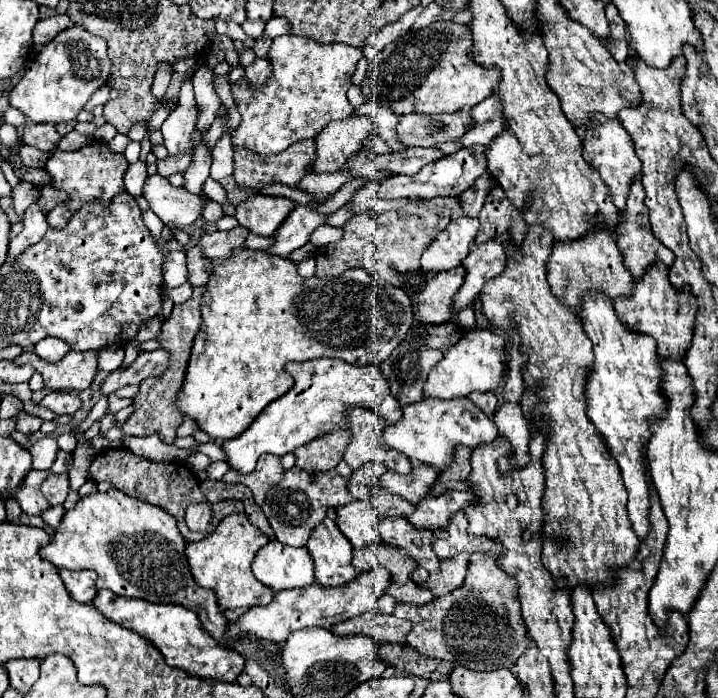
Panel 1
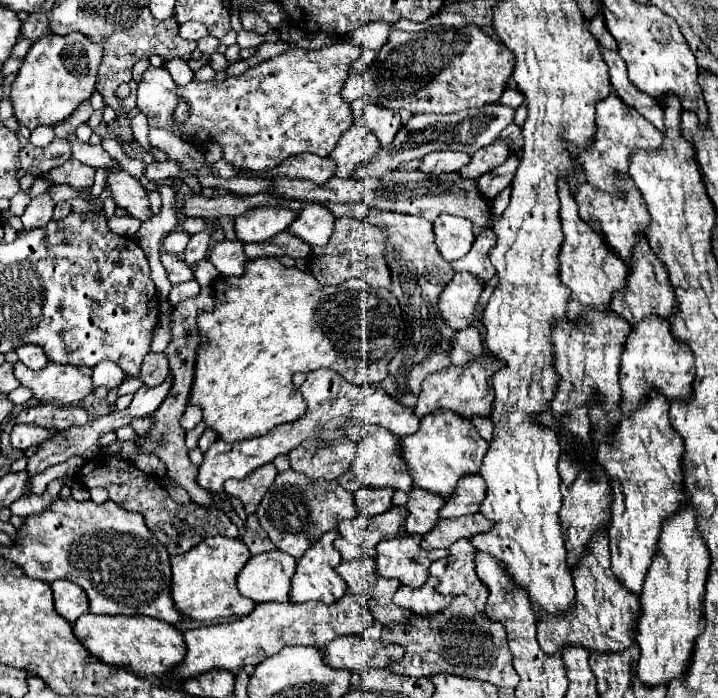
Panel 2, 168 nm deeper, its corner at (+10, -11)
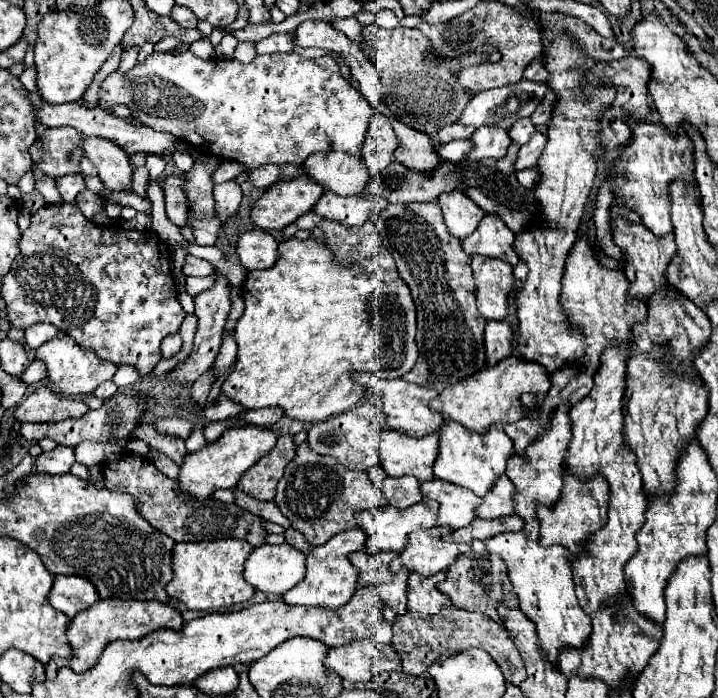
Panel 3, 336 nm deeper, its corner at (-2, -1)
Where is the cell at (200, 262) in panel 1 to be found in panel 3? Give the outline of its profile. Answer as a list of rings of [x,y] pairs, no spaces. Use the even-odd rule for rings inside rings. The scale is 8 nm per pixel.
[[[232,179],[232,181],[226,181],[226,183],[220,183],[220,185],[214,185],[214,211],[216,211],[216,217],[226,223],[230,217],[236,215],[238,211],[238,205],[242,201],[242,191],[240,191],[240,185]]]

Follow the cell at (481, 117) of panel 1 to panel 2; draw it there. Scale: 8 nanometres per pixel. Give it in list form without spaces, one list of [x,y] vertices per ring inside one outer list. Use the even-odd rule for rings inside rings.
[[[506,87],[506,91],[500,97],[500,103],[508,103],[508,107],[520,107],[524,103],[524,95],[520,95],[520,91],[516,87]]]

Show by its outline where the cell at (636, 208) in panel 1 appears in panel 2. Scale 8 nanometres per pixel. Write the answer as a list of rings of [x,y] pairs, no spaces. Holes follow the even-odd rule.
[[[640,239],[636,243],[634,255],[632,255],[632,261],[630,261],[630,269],[632,269],[632,273],[628,275],[628,281],[626,281],[628,287],[626,287],[624,293],[614,295],[612,311],[616,315],[620,315],[622,319],[626,319],[630,323],[630,327],[640,323],[640,319],[644,319],[648,315],[658,315],[658,317],[662,317],[666,321],[672,315],[676,315],[676,295],[672,295],[672,285],[668,283],[666,267],[652,253],[652,249],[650,249],[646,239]]]

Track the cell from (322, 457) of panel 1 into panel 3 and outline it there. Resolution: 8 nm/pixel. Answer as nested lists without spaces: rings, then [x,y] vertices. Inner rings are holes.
[[[364,403],[364,405],[352,407],[346,413],[340,413],[326,421],[314,423],[308,429],[308,447],[318,455],[336,457],[344,467],[348,467],[352,471],[366,471],[368,467],[380,463],[380,457],[378,457],[380,429],[376,425],[380,425],[384,421],[386,421],[384,411],[376,409],[376,405]]]

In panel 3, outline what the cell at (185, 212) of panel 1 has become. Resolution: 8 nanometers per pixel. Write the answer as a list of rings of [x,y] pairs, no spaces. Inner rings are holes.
[[[84,137],[82,145],[84,145],[84,155],[96,165],[98,177],[108,189],[114,191],[132,189],[134,165],[124,149],[98,137],[88,137],[88,139]]]

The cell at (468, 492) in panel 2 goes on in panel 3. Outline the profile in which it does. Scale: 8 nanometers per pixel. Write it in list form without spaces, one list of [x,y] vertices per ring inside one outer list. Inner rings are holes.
[[[500,475],[492,489],[484,495],[482,503],[476,507],[476,517],[480,519],[494,519],[502,515],[514,513],[512,509],[512,493],[514,485],[506,475]]]

